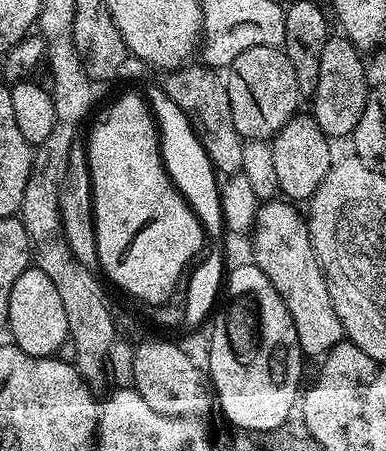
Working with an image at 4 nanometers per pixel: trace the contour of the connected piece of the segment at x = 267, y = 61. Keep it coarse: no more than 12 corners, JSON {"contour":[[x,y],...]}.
{"contour":[[246,48],[226,68],[234,128],[271,140],[302,101],[283,49]]}

